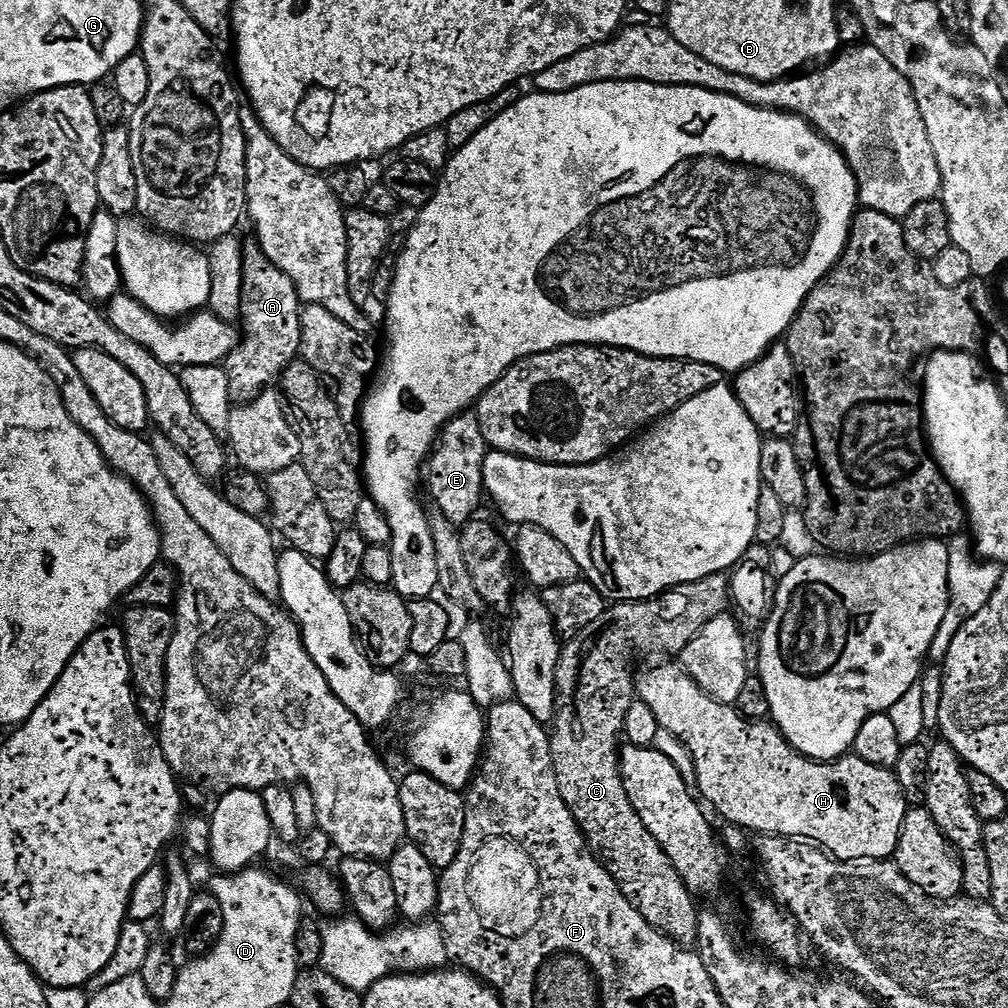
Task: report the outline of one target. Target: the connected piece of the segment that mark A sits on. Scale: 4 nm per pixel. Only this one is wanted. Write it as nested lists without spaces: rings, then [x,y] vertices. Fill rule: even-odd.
[[[245,243],[243,255],[242,306],[238,317],[242,339],[222,364],[230,382],[230,398],[237,405],[248,404],[269,386],[275,385],[286,366],[299,357],[302,307],[294,282],[266,258],[259,244]]]

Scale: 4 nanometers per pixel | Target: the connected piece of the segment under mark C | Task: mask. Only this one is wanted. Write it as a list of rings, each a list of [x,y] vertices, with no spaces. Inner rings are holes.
[[[719,572],[718,574],[710,574],[706,578],[698,578],[698,582],[686,582],[677,588],[669,588],[667,592],[662,592],[650,600],[613,603],[611,607],[604,611],[602,618],[598,618],[598,622],[590,622],[590,626],[586,626],[586,630],[582,630],[577,636],[571,637],[571,639],[561,647],[560,657],[558,658],[558,672],[556,674],[556,714],[550,725],[552,765],[554,766],[554,774],[558,778],[558,792],[562,795],[562,800],[565,802],[567,809],[570,810],[571,816],[575,818],[575,822],[583,833],[585,840],[589,843],[590,849],[597,854],[604,868],[610,873],[611,877],[614,878],[616,885],[622,890],[622,894],[626,900],[639,910],[639,913],[650,922],[652,928],[659,930],[664,936],[671,937],[676,944],[683,948],[690,948],[695,945],[698,936],[700,910],[699,907],[696,908],[693,893],[691,893],[685,883],[682,882],[681,875],[678,874],[673,863],[666,857],[666,852],[662,850],[657,839],[650,834],[650,830],[643,825],[642,818],[638,816],[638,812],[634,810],[634,806],[630,803],[629,795],[626,794],[626,789],[624,789],[624,784],[620,777],[620,761],[618,759],[618,743],[616,744],[616,739],[621,739],[624,731],[624,719],[634,699],[634,671],[632,672],[631,664],[632,655],[634,655],[635,652],[673,652],[673,654],[679,654],[711,619],[718,618],[719,615],[729,611],[731,594],[732,581],[729,573]]]

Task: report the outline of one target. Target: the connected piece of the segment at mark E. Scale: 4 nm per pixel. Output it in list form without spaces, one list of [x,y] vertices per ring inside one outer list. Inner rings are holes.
[[[469,410],[444,424],[436,446],[426,461],[426,488],[436,499],[435,511],[454,525],[463,526],[477,515],[480,499],[485,499],[484,463],[489,454],[475,411]]]

